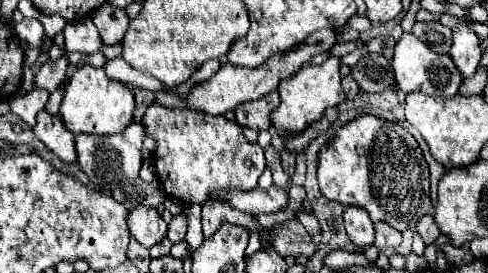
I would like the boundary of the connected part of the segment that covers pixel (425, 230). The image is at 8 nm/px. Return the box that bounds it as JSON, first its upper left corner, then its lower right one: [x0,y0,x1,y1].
[415,215,441,245]

